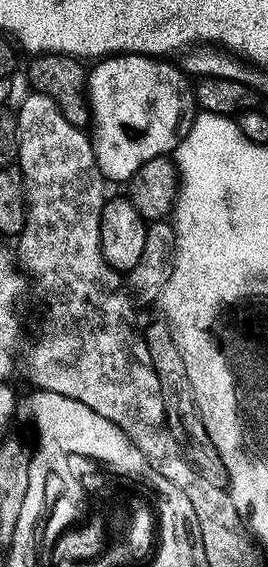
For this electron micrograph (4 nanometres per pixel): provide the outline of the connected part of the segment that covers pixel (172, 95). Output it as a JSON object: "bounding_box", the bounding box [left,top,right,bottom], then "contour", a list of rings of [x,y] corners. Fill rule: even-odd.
{"bounding_box":[87,55,198,184],"contour":[[[110,55],[87,72],[90,138],[98,169],[109,184],[127,184],[146,161],[159,155],[171,156],[198,114],[189,76],[177,64],[175,67],[168,62],[172,61],[151,55]]]}

